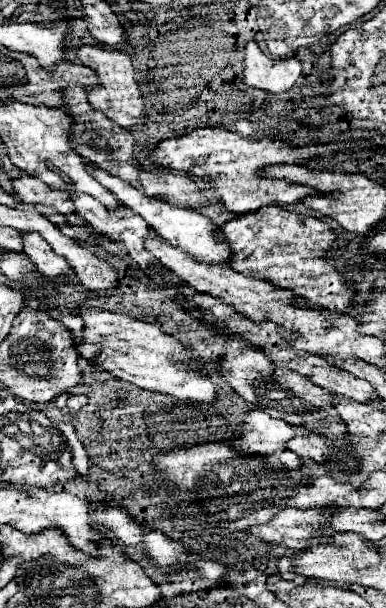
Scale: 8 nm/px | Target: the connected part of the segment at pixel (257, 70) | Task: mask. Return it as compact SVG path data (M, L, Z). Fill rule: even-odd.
M256 41L246 45L244 57L244 81L250 87L258 87L270 93L288 91L302 73L302 63L296 57L270 59L266 57Z

